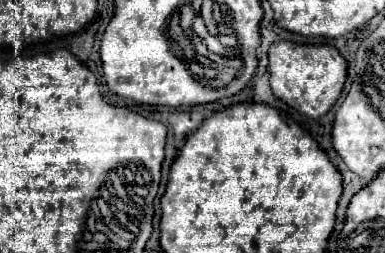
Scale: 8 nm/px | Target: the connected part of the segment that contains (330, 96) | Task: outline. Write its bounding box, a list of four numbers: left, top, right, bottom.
[269,40,347,118]

